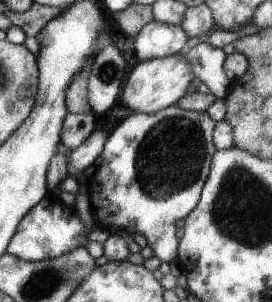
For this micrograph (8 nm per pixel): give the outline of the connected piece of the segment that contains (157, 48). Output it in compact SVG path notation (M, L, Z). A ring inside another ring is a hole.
M153 20L142 27L135 39L135 54L141 61L180 53L190 37L181 25Z

